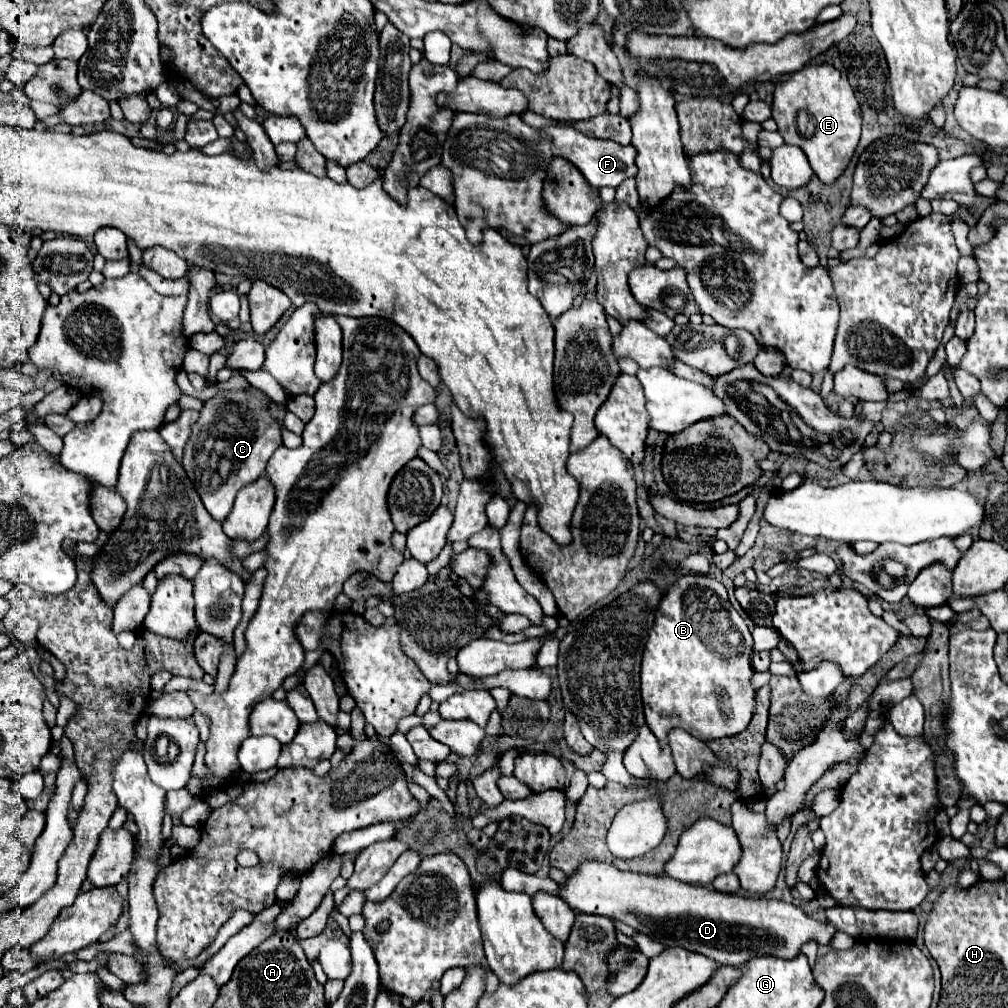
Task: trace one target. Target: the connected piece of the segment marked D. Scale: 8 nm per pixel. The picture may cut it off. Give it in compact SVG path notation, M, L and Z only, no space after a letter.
M600 861L578 865L578 869L560 883L558 897L576 913L602 915L626 923L634 931L660 941L664 947L684 947L702 953L720 965L734 967L746 965L754 955L794 959L804 943L816 941L818 945L830 945L836 935L832 923L820 923L786 901L716 893L714 889L688 885L666 875L620 871L614 865Z

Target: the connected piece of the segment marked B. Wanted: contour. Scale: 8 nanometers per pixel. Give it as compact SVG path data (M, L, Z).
M686 575L686 577L678 577L678 581L666 591L666 595L660 601L660 607L656 611L656 621L654 627L650 631L646 649L644 649L644 657L642 657L642 701L644 701L644 715L646 715L646 723L650 725L650 731L658 737L660 745L668 743L668 731L670 729L686 729L690 735L702 739L702 741L712 741L712 739L720 739L720 737L732 737L742 733L748 723L752 721L752 715L756 711L756 689L752 687L752 675L754 675L754 667L752 667L752 635L748 631L748 625L744 623L744 619L736 613L736 609L732 609L728 595L726 595L726 587L710 577L702 577L702 575Z

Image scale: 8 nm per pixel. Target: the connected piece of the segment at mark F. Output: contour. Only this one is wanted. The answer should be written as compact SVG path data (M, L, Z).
M548 127L544 129L548 135L552 135L552 151L554 155L560 155L564 159L568 159L570 163L574 163L580 173L586 177L586 181L600 189L600 187L618 187L626 177L634 177L636 175L636 167L634 167L634 159L636 159L636 149L632 145L618 145L616 141L604 141L604 139L592 139L586 137L582 133L578 133L576 129L570 127Z

